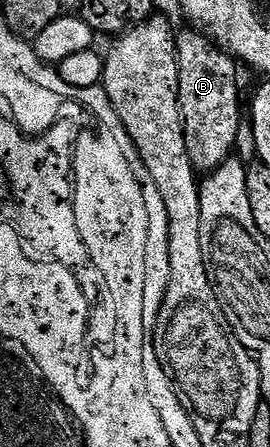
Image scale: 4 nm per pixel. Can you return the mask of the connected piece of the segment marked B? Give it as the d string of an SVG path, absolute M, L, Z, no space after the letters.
M188 28L176 35L177 67L179 68L179 92L181 123L185 129L187 156L198 172L219 168L234 153L239 124L243 119L243 102L237 91L238 63L225 53L211 38L197 28Z

